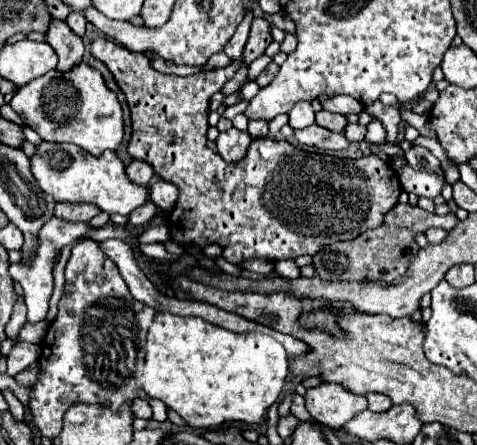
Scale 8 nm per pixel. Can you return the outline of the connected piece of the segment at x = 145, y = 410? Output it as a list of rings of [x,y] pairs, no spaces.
[[[135,400],[133,404],[131,404],[131,410],[133,410],[133,414],[137,416],[137,418],[145,418],[145,420],[149,420],[151,418],[151,406],[147,404],[147,400]]]

